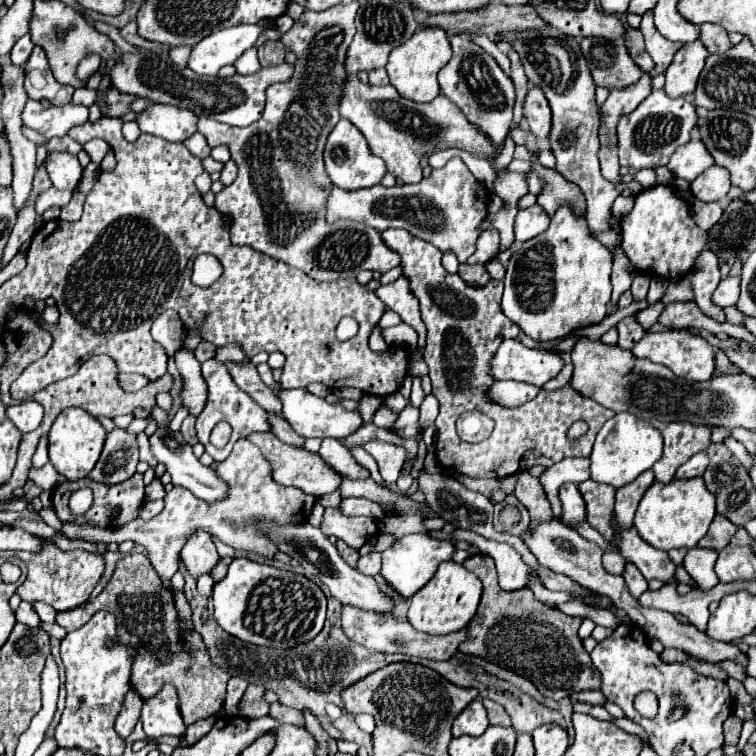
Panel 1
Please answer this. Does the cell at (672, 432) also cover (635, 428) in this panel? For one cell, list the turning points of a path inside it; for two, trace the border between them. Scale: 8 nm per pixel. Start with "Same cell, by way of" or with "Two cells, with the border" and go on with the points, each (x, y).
Two cells, with the border (650, 422), (655, 429), (659, 430), (664, 439), (662, 457), (653, 465), (652, 470)

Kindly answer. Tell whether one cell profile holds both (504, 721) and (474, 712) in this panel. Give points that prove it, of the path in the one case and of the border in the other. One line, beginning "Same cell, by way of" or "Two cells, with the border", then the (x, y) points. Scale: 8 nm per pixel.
Two cells, with the border (482, 698), (482, 702), (485, 706), (490, 724)

